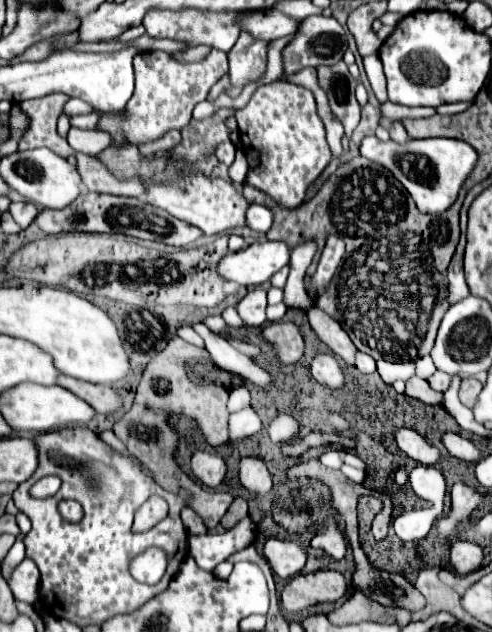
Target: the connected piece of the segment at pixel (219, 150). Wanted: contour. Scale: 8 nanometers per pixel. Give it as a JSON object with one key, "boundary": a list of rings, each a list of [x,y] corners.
{"boundary":[[[221,142],[215,146],[213,154],[217,156],[219,162],[223,162],[225,166],[231,166],[233,164],[233,158],[235,158],[235,146],[231,142]]]}

